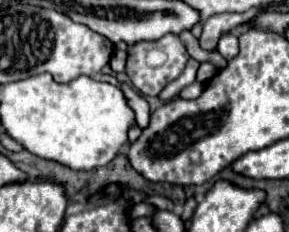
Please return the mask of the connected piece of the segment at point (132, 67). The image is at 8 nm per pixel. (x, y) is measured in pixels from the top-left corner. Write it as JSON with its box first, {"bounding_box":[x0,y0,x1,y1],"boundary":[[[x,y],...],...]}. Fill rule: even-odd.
{"bounding_box":[126,34,190,96],"boundary":[[[174,34],[162,36],[156,42],[144,42],[134,44],[128,50],[128,62],[126,62],[126,74],[130,76],[136,90],[140,90],[144,96],[158,96],[158,92],[172,80],[176,80],[186,62],[190,60],[186,46],[182,40]],[[150,52],[160,52],[160,62],[154,66],[150,64]]]}

